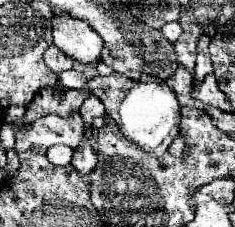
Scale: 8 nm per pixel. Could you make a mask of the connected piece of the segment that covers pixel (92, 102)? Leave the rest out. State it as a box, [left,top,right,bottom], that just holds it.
[78,94,106,126]

